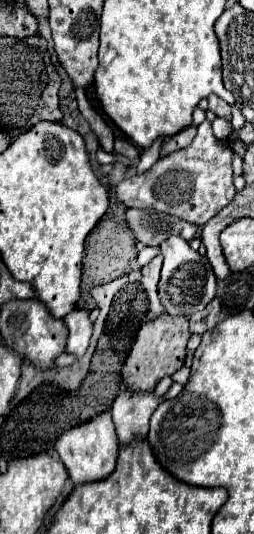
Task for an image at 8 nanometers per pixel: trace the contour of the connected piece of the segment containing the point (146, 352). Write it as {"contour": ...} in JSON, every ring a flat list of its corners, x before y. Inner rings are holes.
{"contour":[[162,313,150,321,146,321,136,335,130,355,124,361,124,367,122,367,124,383,136,391,152,391,154,385,162,377,172,375,174,371,178,371,184,365,188,337,190,337,190,329,188,329,186,317,172,317,168,313]]}

